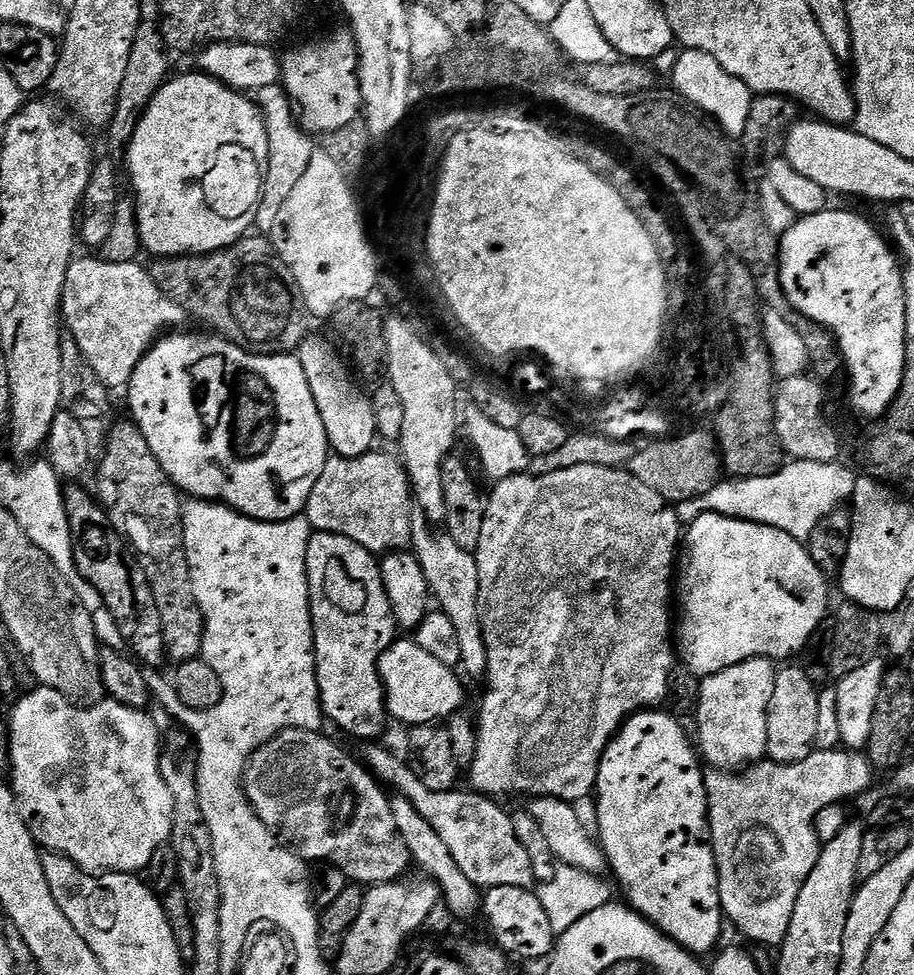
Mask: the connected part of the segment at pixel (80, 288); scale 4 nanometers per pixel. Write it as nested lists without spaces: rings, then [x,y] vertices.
[[[92,256],[73,259],[66,270],[64,297],[60,299],[62,320],[67,333],[78,342],[78,348],[90,366],[94,366],[94,374],[102,378],[109,390],[124,390],[132,380],[138,362],[142,362],[158,338],[186,320],[186,314],[156,285],[151,271],[143,268],[143,263],[115,264]]]

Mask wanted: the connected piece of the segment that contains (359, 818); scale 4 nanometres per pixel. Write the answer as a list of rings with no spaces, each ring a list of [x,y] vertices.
[[[288,728],[266,741],[248,758],[244,768],[244,792],[256,817],[301,860],[324,860],[320,862],[340,868],[349,881],[361,886],[391,884],[399,881],[410,865],[408,847],[402,842],[394,814],[390,814],[389,793],[357,757],[356,760],[320,732]]]

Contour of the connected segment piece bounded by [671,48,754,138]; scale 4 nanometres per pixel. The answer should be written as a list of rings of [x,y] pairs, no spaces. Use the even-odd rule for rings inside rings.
[[[684,48],[681,53],[676,60],[676,65],[672,68],[671,87],[688,99],[691,104],[701,108],[707,116],[713,116],[727,136],[739,138],[746,130],[746,118],[750,118],[753,92],[741,80],[734,78],[734,74],[726,74],[726,70],[722,70],[722,66],[718,66],[718,61],[715,58],[710,58],[710,54],[693,48]]]

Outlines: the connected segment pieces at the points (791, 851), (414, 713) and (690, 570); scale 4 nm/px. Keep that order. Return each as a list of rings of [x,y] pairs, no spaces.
[[[814,750],[802,762],[778,764],[767,758],[743,771],[708,770],[704,785],[708,795],[708,835],[716,859],[720,883],[720,906],[727,923],[732,924],[748,940],[775,949],[784,943],[790,918],[794,918],[794,902],[814,862],[818,862],[822,841],[816,833],[816,819],[826,806],[848,802],[851,796],[860,796],[872,784],[874,765],[859,751],[820,752]]]
[[[397,638],[385,650],[380,659],[380,681],[384,683],[384,700],[388,704],[388,715],[393,721],[401,720],[407,726],[418,724],[435,724],[447,721],[448,717],[457,715],[464,704],[464,684],[456,677],[456,668],[446,666],[446,662],[438,662],[422,646],[416,644],[415,639]]]
[[[701,512],[699,518],[687,525],[686,535],[682,540],[682,559],[678,564],[678,600],[684,607],[684,613],[679,613],[678,627],[675,629],[674,648],[678,653],[678,660],[683,667],[688,668],[698,677],[713,676],[730,666],[738,666],[738,662],[746,662],[750,658],[765,656],[773,662],[784,662],[787,656],[800,652],[808,644],[808,639],[816,632],[816,627],[824,620],[828,612],[828,584],[825,573],[810,558],[807,547],[801,541],[790,538],[777,528],[765,524],[755,524],[749,520],[736,520],[732,516],[720,516],[717,512]]]

